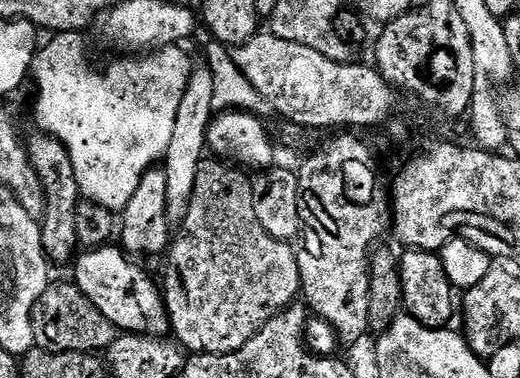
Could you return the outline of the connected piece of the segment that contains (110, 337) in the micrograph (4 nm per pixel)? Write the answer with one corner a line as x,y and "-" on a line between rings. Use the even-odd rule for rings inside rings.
68,281
61,287
49,286
32,313
36,343
45,351
87,351
104,353
118,338
118,329
88,298

